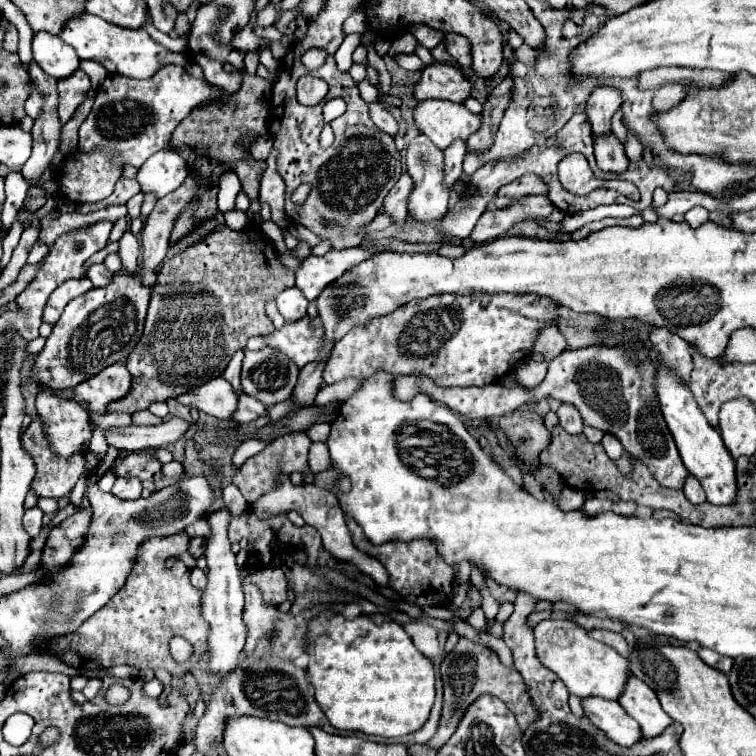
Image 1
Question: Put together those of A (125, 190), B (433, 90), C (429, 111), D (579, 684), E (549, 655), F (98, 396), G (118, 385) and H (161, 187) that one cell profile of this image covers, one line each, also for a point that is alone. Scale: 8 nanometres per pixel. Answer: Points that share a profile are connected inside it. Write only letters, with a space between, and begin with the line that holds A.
A
B
C
D E
F G
H

